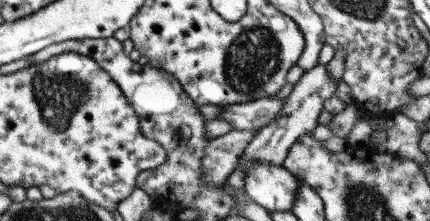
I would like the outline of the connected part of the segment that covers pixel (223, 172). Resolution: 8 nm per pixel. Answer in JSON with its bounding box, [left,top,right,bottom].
[202,129,254,188]

